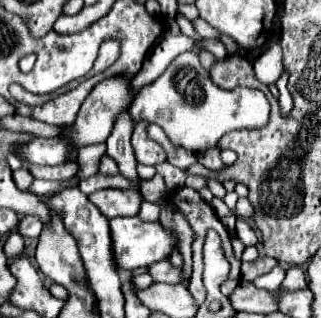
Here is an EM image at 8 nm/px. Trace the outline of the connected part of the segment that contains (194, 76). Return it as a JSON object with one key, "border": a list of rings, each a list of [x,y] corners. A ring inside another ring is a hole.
{"border":[[[195,52],[179,54],[165,72],[151,84],[143,86],[129,106],[133,124],[145,120],[163,128],[173,146],[187,148],[195,154],[217,146],[217,140],[233,130],[261,128],[269,120],[270,104],[263,92],[253,88],[223,90],[215,86],[209,72],[199,64]]]}

